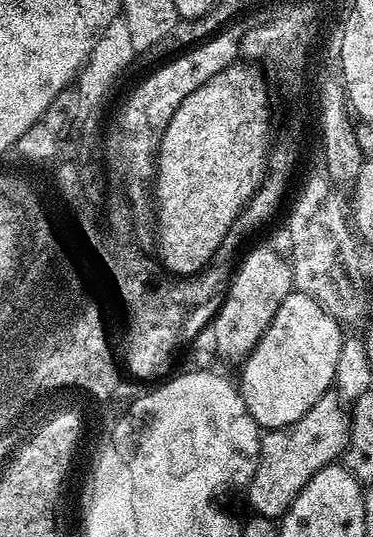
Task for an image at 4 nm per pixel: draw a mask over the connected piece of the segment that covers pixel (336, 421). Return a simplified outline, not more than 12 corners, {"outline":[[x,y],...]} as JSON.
{"outline":[[328,392],[300,420],[262,434],[244,490],[281,519],[345,455],[350,415]]}

